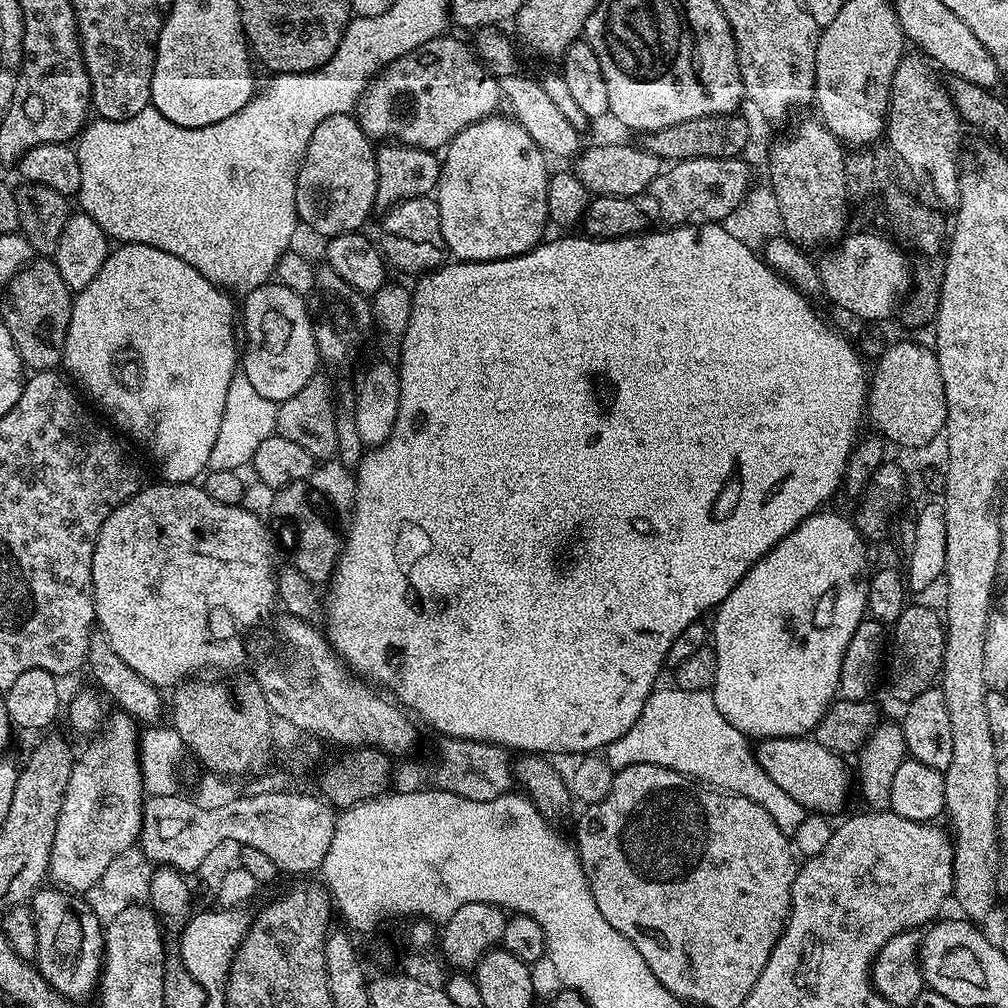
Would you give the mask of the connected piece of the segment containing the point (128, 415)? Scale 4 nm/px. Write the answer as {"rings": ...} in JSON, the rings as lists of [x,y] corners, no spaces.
{"rings":[[[145,244],[113,247],[98,277],[73,297],[63,367],[68,367],[67,375],[100,403],[101,410],[126,435],[148,447],[161,481],[190,484],[208,468],[210,450],[214,450],[214,438],[222,426],[222,410],[226,410],[226,390],[238,375],[231,299],[225,289],[212,284],[182,258]]]}

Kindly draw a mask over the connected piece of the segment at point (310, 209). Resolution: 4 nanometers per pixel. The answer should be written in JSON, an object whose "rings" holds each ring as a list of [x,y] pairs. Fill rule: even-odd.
{"rings":[[[334,114],[314,130],[296,175],[296,214],[301,225],[313,228],[323,238],[359,232],[376,205],[376,148],[352,114]]]}

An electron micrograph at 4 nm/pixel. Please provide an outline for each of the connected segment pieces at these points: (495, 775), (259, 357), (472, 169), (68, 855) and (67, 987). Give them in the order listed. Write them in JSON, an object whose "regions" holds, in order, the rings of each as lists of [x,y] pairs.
{"regions":[[[[444,738],[439,742],[441,744],[436,752],[436,769],[432,772],[432,780],[436,783],[433,785],[439,791],[453,792],[462,798],[474,799],[477,802],[490,802],[513,791],[513,761],[508,760],[509,753],[500,745],[451,738]]],[[[269,282],[252,288],[251,291],[245,293],[243,300],[244,326],[247,336],[245,340],[244,338],[242,340],[243,376],[250,378],[254,390],[258,390],[258,394],[262,394],[262,398],[270,398],[279,402],[298,394],[298,390],[302,390],[302,386],[306,386],[306,382],[310,382],[310,378],[317,375],[316,364],[321,363],[320,351],[316,349],[313,336],[314,320],[309,305],[307,308],[305,304],[307,303],[305,297],[290,290],[285,284]]],[[[493,114],[484,120],[479,120],[470,126],[466,126],[449,142],[448,147],[443,149],[442,152],[440,181],[436,183],[434,199],[440,211],[442,238],[446,238],[446,246],[448,247],[449,253],[460,262],[471,262],[474,260],[505,260],[506,258],[523,256],[525,252],[535,248],[537,244],[545,239],[544,227],[549,227],[550,224],[548,207],[546,206],[546,190],[548,189],[550,167],[548,168],[546,162],[548,161],[546,159],[546,153],[535,144],[533,138],[523,129],[523,126],[521,126],[518,121],[509,118],[507,115],[504,115],[505,117],[500,115],[501,114]]],[[[119,710],[113,711],[103,721],[102,727],[99,729],[98,734],[91,737],[92,740],[85,748],[84,753],[75,757],[72,769],[70,770],[70,782],[66,782],[66,794],[62,798],[62,810],[58,814],[58,826],[54,830],[54,842],[52,843],[52,862],[50,865],[50,876],[61,889],[67,890],[69,893],[85,894],[90,890],[95,883],[100,882],[103,874],[106,871],[107,866],[114,858],[118,858],[123,851],[133,847],[140,839],[140,827],[142,826],[142,818],[144,817],[144,802],[146,799],[146,793],[143,786],[143,772],[140,769],[140,754],[139,754],[139,742],[141,733],[138,731],[138,725],[131,716],[127,716],[125,712]]],[[[56,886],[48,887],[41,887],[30,901],[30,907],[38,926],[38,954],[34,963],[46,978],[48,985],[61,992],[63,996],[67,996],[69,1000],[79,1002],[83,996],[88,996],[91,992],[93,995],[94,989],[99,985],[100,969],[104,963],[104,928],[102,921],[93,914],[89,907],[81,907],[80,912],[79,906],[72,901],[75,899],[67,891]]]]}

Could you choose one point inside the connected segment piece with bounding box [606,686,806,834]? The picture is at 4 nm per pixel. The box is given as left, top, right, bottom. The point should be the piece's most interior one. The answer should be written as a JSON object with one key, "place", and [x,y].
{"place":[683,730]}

